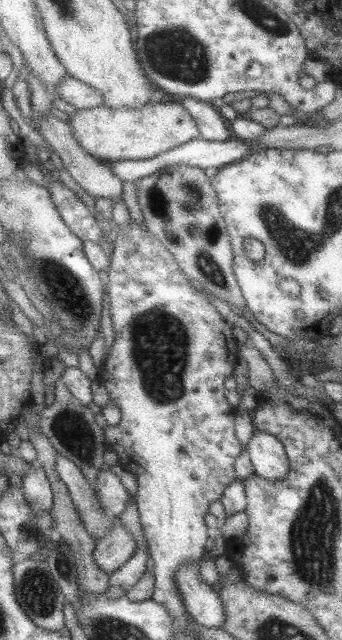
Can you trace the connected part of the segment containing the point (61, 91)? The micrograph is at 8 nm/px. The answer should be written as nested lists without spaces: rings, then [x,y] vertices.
[[[66,76],[62,78],[55,85],[55,89],[60,99],[78,108],[78,110],[104,106],[104,100],[102,100],[102,94],[100,92],[96,92],[93,87],[73,77]]]

